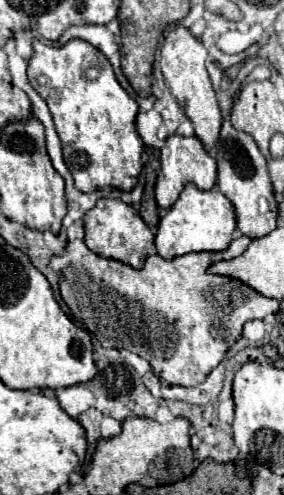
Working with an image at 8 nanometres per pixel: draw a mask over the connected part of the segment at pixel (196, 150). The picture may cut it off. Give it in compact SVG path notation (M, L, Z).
M174 134L166 138L166 144L160 150L160 166L162 170L156 178L156 202L164 210L168 210L176 202L186 182L196 184L200 190L212 190L216 184L216 162L212 156L208 156L208 152L204 150L202 142L196 136L184 138Z

